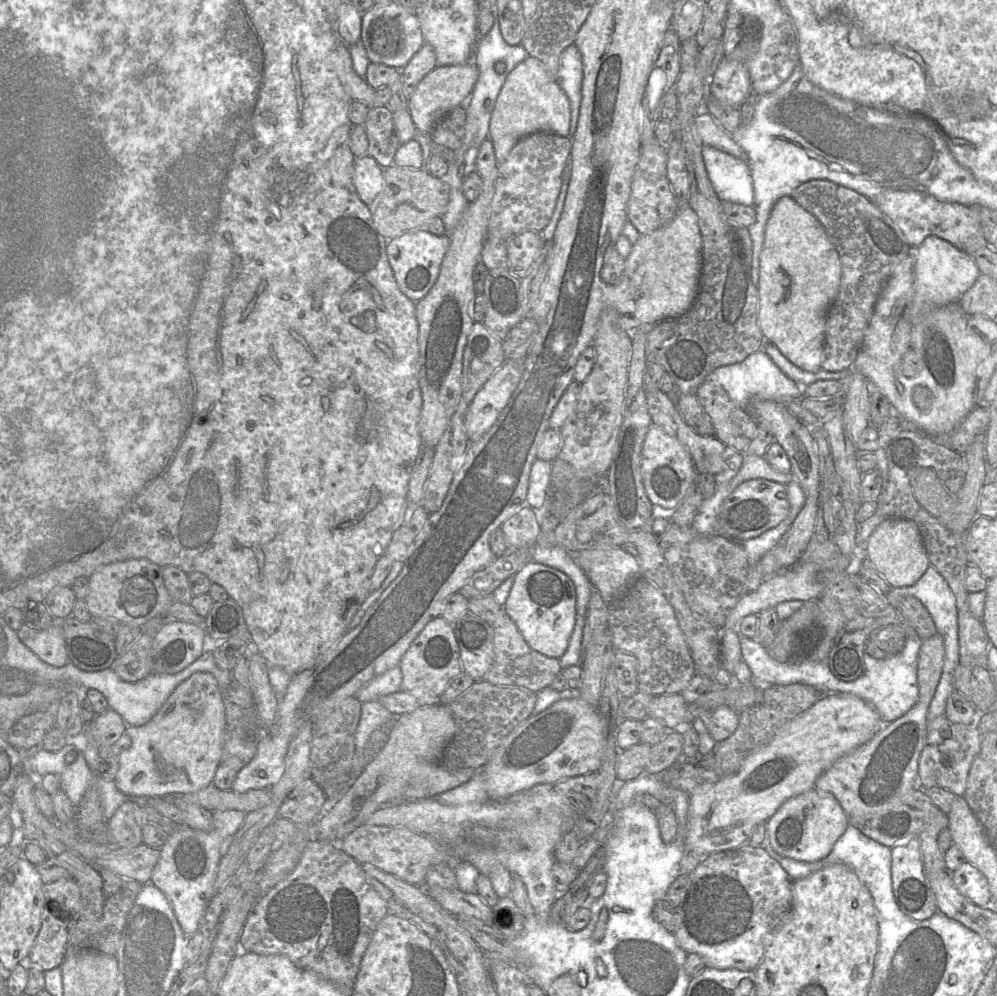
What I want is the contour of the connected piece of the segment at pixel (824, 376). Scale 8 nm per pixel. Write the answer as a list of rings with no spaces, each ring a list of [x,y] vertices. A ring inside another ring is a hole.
[[[765,341],[761,348],[774,364],[791,380],[800,386],[808,386],[818,380],[840,380],[845,382],[850,371],[829,372],[820,369],[817,372],[809,372],[801,369],[789,361],[775,345]]]

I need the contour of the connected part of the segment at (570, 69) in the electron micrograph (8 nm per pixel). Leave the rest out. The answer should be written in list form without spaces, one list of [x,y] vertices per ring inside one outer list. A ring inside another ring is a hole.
[[[573,43],[561,53],[557,75],[557,81],[570,103],[569,136],[571,137],[575,134],[579,118],[582,80],[582,56],[577,46]]]

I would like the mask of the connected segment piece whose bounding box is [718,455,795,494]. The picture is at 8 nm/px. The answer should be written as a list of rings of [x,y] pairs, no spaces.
[[[745,455],[743,459],[742,466],[738,473],[733,477],[733,479],[725,485],[718,487],[725,487],[731,489],[730,494],[743,482],[751,479],[767,479],[783,485],[787,485],[791,481],[795,480],[792,473],[782,473],[773,467],[767,462],[764,456],[755,456],[755,455]]]

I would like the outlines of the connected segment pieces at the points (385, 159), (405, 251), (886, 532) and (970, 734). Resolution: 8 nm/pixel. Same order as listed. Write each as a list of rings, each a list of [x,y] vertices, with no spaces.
[[[387,105],[370,109],[364,127],[368,138],[368,155],[372,156],[380,167],[394,164],[394,155],[400,145],[394,128],[393,113]]]
[[[427,229],[409,230],[393,239],[387,239],[386,252],[396,283],[409,299],[418,302],[432,288],[449,245],[450,238],[447,235],[438,236]]]
[[[904,518],[883,520],[868,538],[864,553],[891,588],[914,585],[930,565],[917,524]]]
[[[945,715],[929,720],[925,744],[918,763],[918,786],[924,790],[940,787],[956,797],[963,797],[972,762],[980,755],[980,739],[976,725],[955,724]]]

